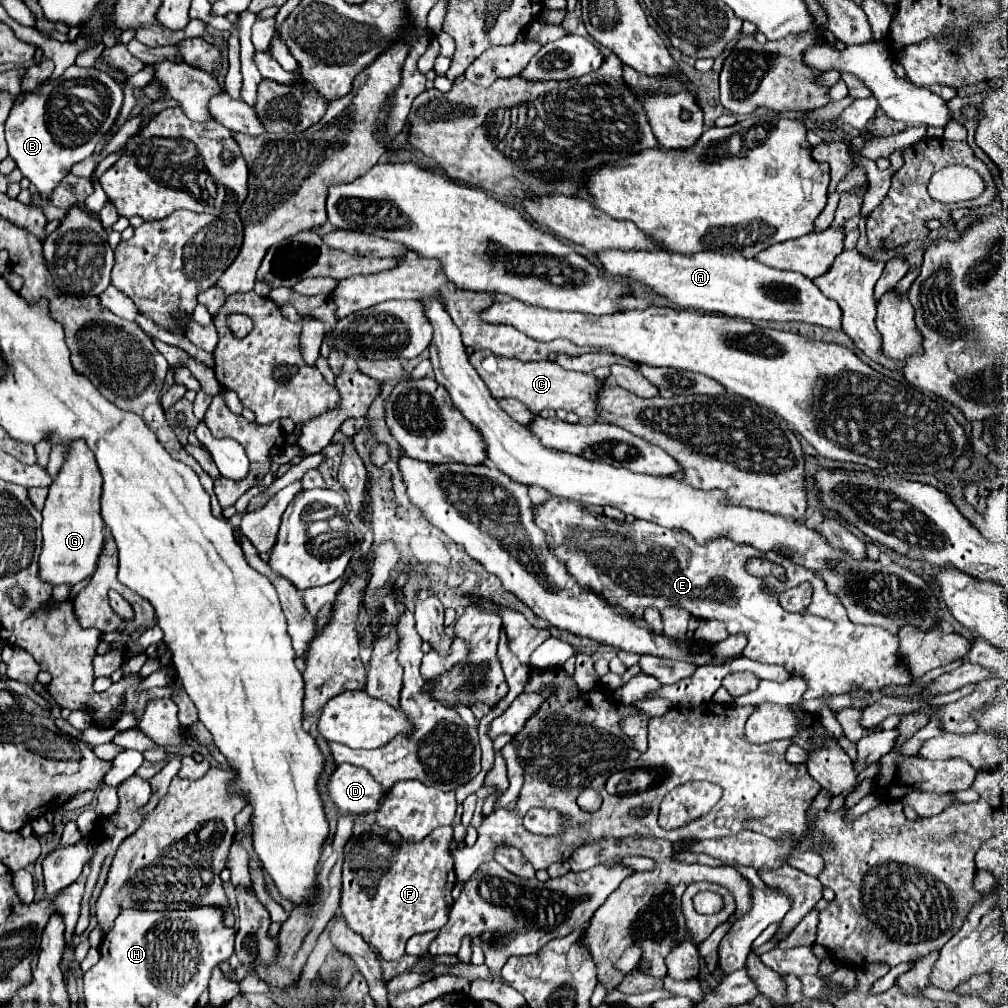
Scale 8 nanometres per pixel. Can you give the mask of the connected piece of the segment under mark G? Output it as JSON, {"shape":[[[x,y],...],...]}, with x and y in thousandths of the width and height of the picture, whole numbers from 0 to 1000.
{"shape":[[[71,438],[65,448],[58,474],[50,480],[50,490],[44,500],[42,512],[42,550],[40,550],[40,573],[52,581],[69,579],[75,581],[87,573],[97,558],[103,540],[103,516],[99,510],[101,472],[89,450],[85,438]]]}

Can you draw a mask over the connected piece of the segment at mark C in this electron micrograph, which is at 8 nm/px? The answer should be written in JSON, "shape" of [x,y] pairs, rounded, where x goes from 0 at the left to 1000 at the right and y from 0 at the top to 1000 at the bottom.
{"shape":[[[470,351],[468,357],[472,361],[472,367],[474,367],[476,375],[482,379],[482,383],[486,385],[486,389],[488,389],[488,393],[492,397],[496,397],[496,395],[512,395],[512,397],[520,399],[530,411],[536,411],[540,405],[548,405],[548,407],[560,405],[560,407],[569,409],[577,417],[579,415],[585,415],[589,419],[595,417],[591,399],[593,399],[593,389],[595,389],[595,383],[599,381],[599,377],[593,377],[593,375],[589,375],[587,371],[581,371],[581,369],[560,367],[558,363],[554,363],[552,359],[546,359],[546,357],[518,359],[518,357],[500,355],[500,353],[492,353],[492,359],[494,359],[492,369],[482,369],[476,363],[478,355],[480,355],[480,351],[478,353]]]}

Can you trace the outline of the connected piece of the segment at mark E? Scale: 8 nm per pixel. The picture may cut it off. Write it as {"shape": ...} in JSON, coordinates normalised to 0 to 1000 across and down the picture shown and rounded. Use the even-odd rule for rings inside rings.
{"shape":[[[558,494],[544,496],[542,500],[530,504],[530,516],[538,526],[542,528],[542,534],[546,538],[548,550],[554,552],[563,567],[573,575],[575,581],[587,583],[589,587],[597,589],[605,599],[617,601],[623,607],[631,607],[633,603],[649,601],[653,605],[661,601],[677,601],[685,609],[692,611],[694,615],[714,615],[722,621],[724,629],[740,627],[742,629],[742,641],[738,643],[738,651],[744,655],[752,655],[756,659],[772,659],[780,663],[786,671],[792,671],[800,675],[800,687],[798,694],[813,692],[815,688],[841,688],[845,685],[857,685],[857,687],[875,687],[881,681],[903,681],[907,677],[905,669],[901,669],[897,661],[897,653],[891,649],[891,631],[883,625],[869,623],[869,621],[849,621],[841,615],[837,601],[829,591],[825,591],[819,581],[815,579],[812,571],[808,571],[804,565],[786,560],[782,554],[778,554],[772,548],[754,548],[746,542],[734,542],[720,534],[704,536],[700,542],[692,542],[685,530],[679,526],[665,526],[657,524],[649,518],[631,516],[627,520],[601,514],[599,510],[589,510],[573,502],[571,498],[562,498]],[[744,554],[758,554],[768,560],[774,560],[780,565],[780,573],[748,573],[740,565],[740,558]],[[794,577],[806,579],[806,597],[802,601],[802,607],[780,607],[770,593],[770,587],[776,585],[776,581],[786,583]],[[762,579],[766,583],[766,589],[758,589],[756,581]]]}

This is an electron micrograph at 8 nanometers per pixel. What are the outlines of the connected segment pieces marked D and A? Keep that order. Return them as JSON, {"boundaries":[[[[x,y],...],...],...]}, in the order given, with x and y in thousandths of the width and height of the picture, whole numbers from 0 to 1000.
{"boundaries":[[[[335,758],[333,766],[327,770],[325,786],[337,806],[357,810],[373,808],[385,790],[385,786],[379,784],[365,764],[347,758]]],[[[601,248],[593,250],[593,258],[601,274],[617,274],[639,280],[643,286],[661,294],[663,298],[667,298],[671,304],[677,306],[730,313],[740,317],[800,319],[823,327],[833,327],[835,323],[833,304],[827,298],[819,296],[808,284],[806,278],[802,278],[792,270],[764,266],[752,260],[750,256],[738,256],[736,252],[712,252],[700,248],[679,254],[663,248],[651,248],[651,250]]]]}

